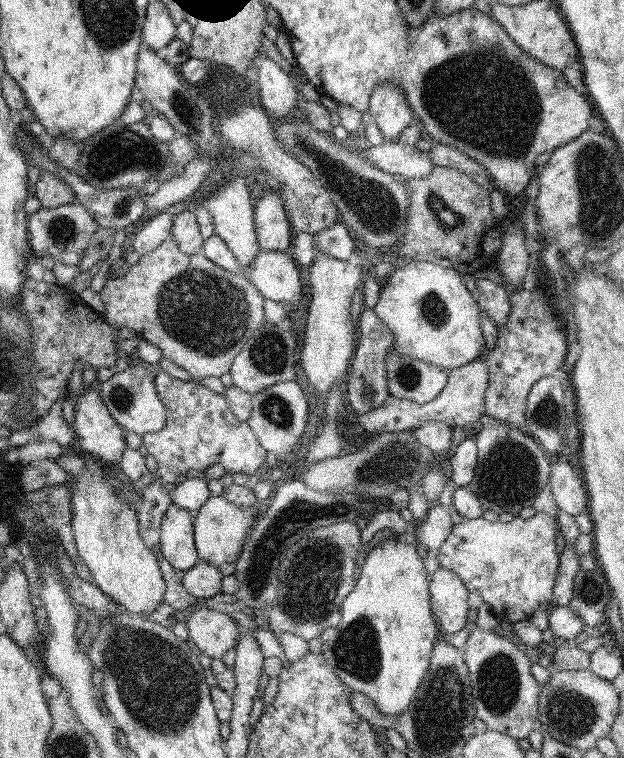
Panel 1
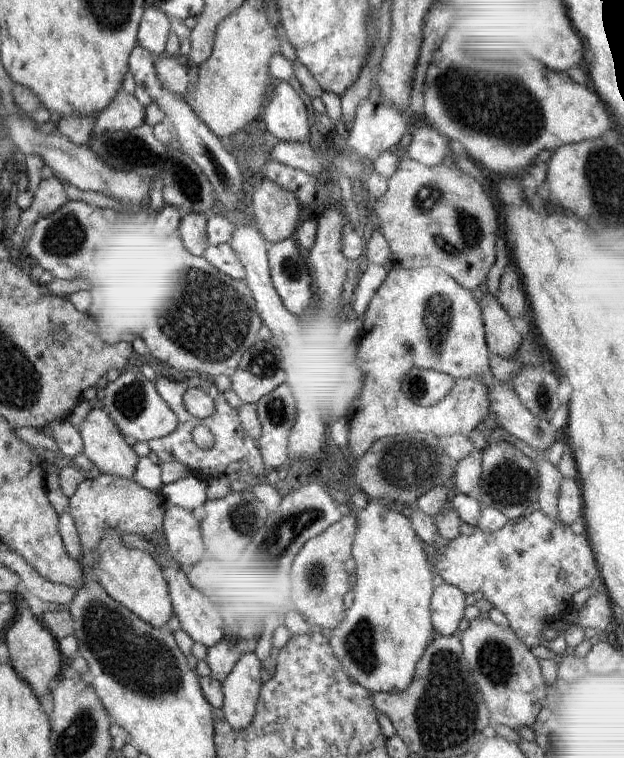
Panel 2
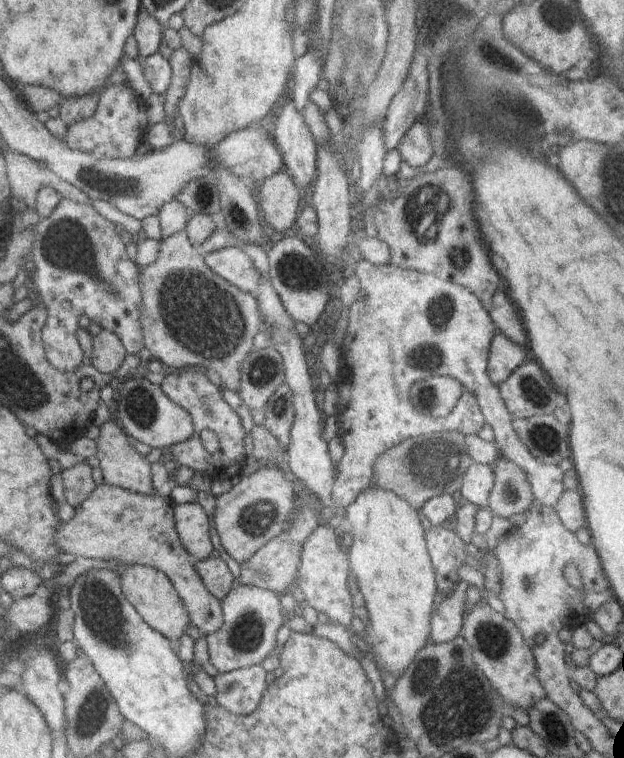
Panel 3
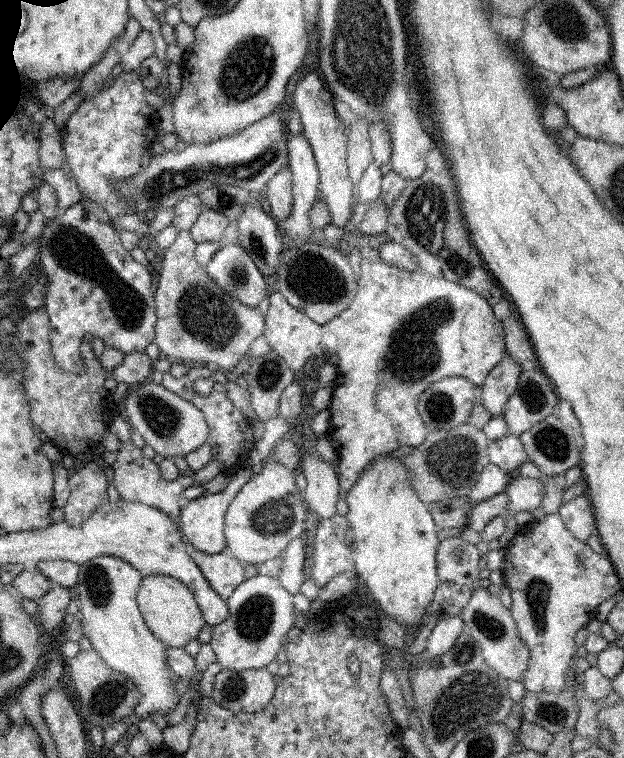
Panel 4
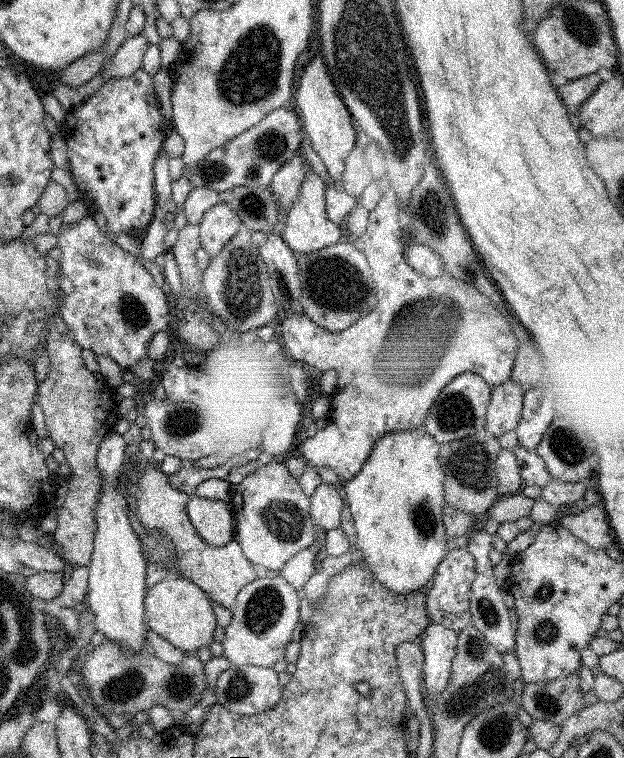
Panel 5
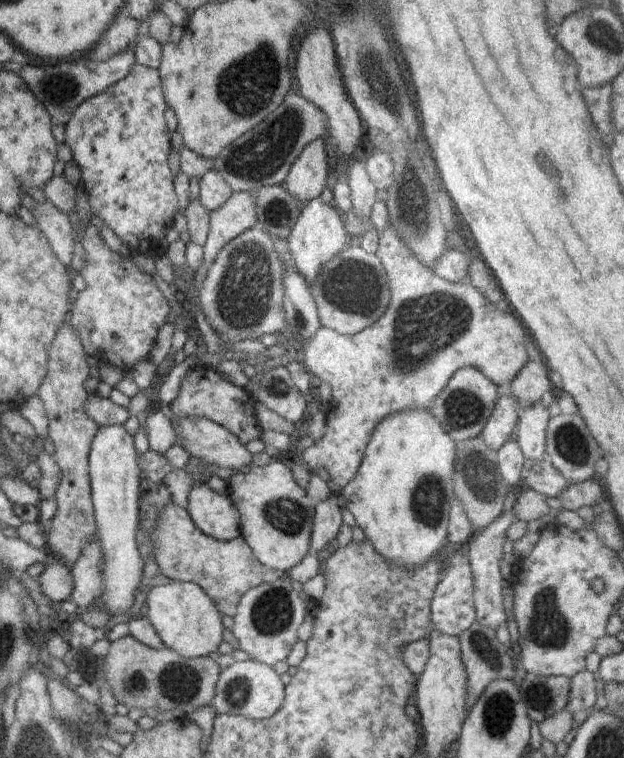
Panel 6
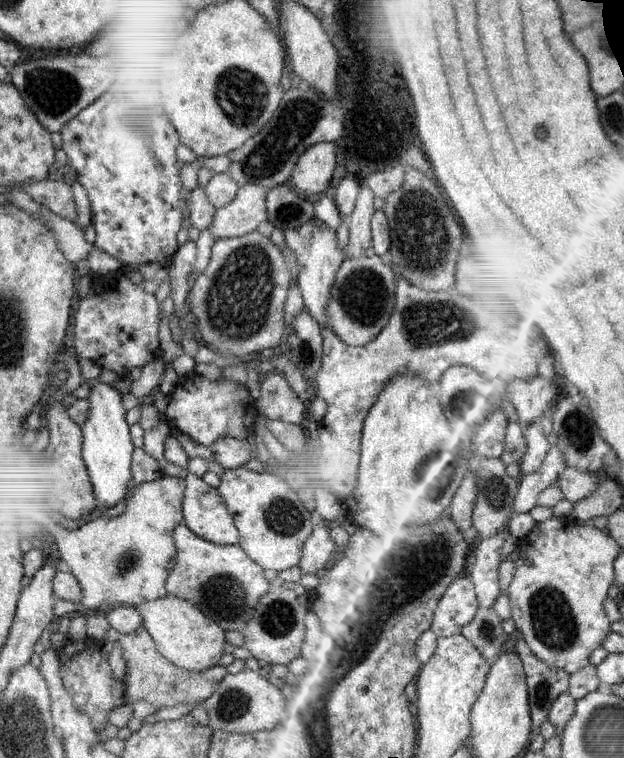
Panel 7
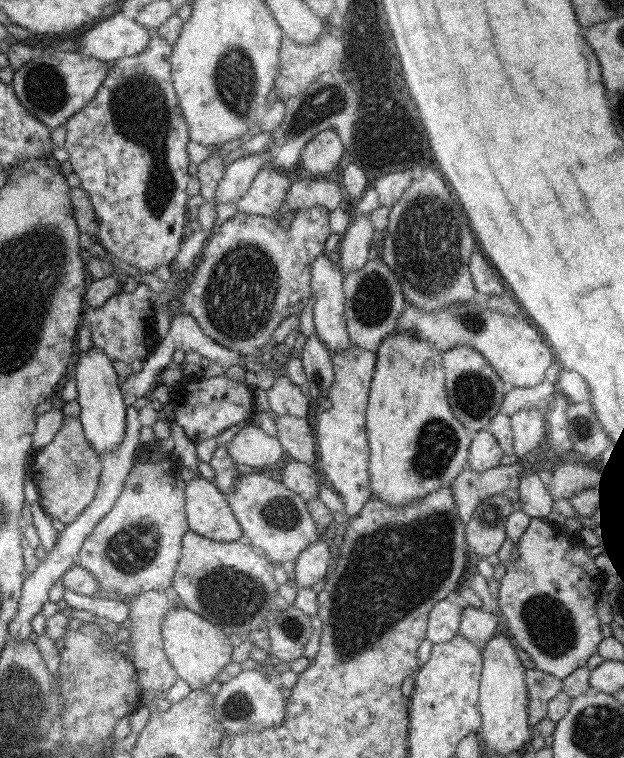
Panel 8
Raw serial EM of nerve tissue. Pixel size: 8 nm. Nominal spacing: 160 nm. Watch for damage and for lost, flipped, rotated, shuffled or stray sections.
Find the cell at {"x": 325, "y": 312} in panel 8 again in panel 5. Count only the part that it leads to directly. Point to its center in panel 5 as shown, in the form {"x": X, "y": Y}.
{"x": 308, "y": 229}

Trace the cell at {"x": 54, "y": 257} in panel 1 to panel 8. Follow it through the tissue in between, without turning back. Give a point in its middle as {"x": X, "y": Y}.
{"x": 124, "y": 328}

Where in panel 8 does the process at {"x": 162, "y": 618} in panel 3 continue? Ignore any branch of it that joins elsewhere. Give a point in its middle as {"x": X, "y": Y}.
{"x": 199, "y": 652}

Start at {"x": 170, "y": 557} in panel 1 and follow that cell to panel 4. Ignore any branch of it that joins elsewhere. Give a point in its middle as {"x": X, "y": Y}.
{"x": 202, "y": 522}

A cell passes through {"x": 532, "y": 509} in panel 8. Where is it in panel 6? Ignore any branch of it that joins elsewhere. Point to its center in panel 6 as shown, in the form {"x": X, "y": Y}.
{"x": 531, "y": 439}

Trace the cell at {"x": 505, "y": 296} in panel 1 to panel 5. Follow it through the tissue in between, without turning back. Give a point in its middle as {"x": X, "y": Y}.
{"x": 504, "y": 411}

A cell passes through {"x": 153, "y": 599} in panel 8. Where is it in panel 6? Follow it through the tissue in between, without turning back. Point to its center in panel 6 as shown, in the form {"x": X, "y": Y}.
{"x": 141, "y": 677}

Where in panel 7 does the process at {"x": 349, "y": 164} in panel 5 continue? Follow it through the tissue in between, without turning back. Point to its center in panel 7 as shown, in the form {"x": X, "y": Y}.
{"x": 360, "y": 223}

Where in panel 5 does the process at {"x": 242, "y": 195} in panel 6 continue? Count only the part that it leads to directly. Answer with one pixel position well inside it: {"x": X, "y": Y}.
{"x": 219, "y": 226}

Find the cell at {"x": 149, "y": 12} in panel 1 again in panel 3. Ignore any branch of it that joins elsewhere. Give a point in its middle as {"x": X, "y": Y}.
{"x": 149, "y": 33}

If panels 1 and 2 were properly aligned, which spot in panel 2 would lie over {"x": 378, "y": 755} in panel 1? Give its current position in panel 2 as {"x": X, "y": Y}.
{"x": 378, "y": 755}

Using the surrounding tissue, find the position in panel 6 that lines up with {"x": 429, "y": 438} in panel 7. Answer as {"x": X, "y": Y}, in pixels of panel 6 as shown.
{"x": 430, "y": 432}

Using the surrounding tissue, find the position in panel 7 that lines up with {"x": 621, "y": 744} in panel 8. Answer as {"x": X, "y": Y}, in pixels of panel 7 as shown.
{"x": 623, "y": 739}

